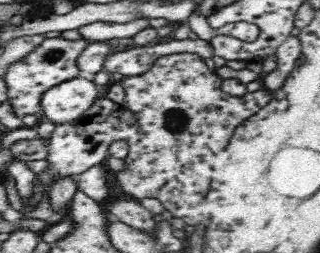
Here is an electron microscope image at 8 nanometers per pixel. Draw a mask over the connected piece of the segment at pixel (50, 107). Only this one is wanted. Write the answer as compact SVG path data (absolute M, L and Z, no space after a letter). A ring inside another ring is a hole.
M69 79L43 93L40 105L44 121L71 123L85 114L101 95L97 85L87 79Z

